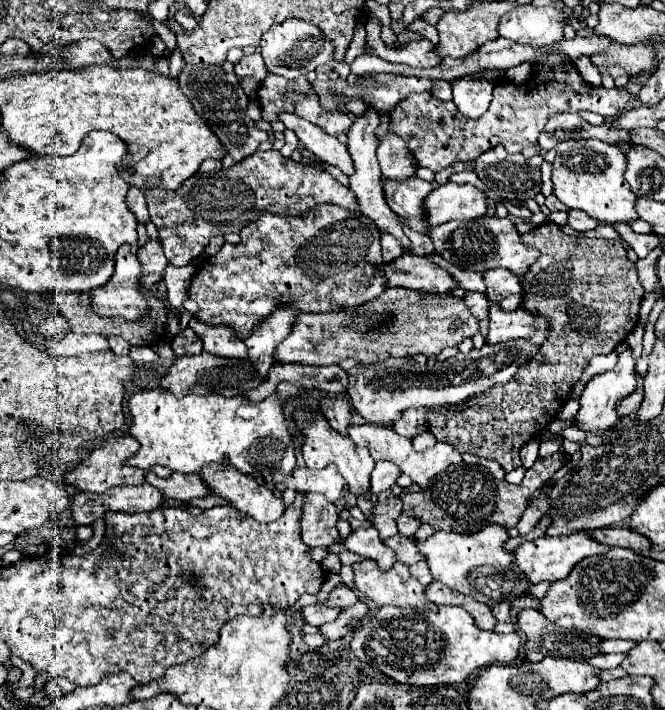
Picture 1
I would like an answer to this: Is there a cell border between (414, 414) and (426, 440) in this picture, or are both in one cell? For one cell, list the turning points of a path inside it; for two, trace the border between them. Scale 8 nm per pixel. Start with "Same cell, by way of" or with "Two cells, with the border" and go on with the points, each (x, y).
Two cells, with the border (412, 440), (413, 437), (423, 434), (425, 431), (428, 430)

